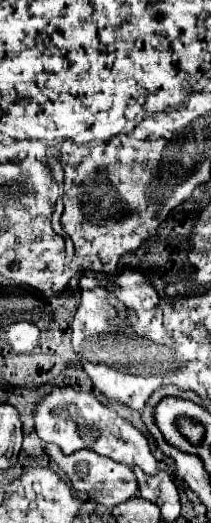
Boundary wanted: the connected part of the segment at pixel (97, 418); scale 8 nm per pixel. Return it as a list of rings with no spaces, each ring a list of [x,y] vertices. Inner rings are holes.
[[[70,386],[54,388],[50,394],[40,398],[34,428],[44,442],[58,444],[64,454],[74,454],[80,448],[88,448],[126,466],[138,464],[146,474],[154,474],[158,470],[146,436],[130,422],[122,420],[114,410],[102,406],[90,392],[76,392]]]

